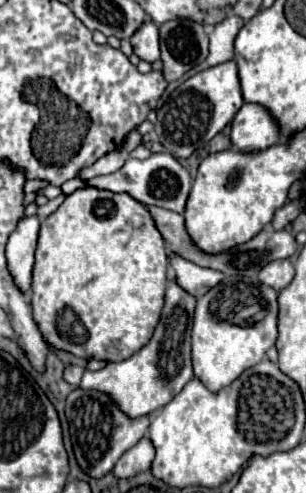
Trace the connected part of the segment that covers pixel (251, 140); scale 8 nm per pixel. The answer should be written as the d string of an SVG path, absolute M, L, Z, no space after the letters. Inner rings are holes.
M243 104L233 118L231 140L237 150L265 150L281 140L279 124L261 104Z

